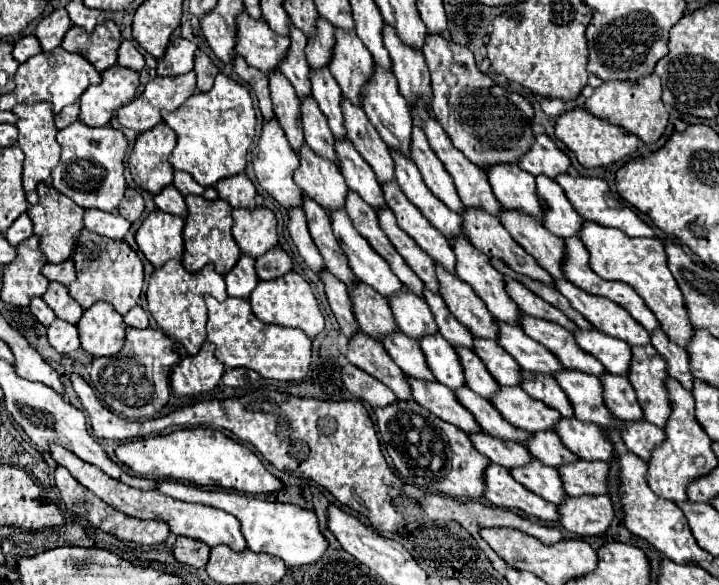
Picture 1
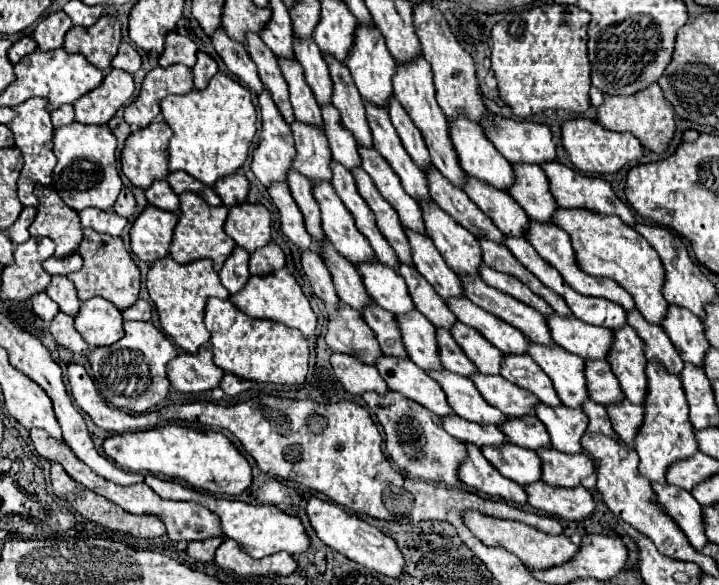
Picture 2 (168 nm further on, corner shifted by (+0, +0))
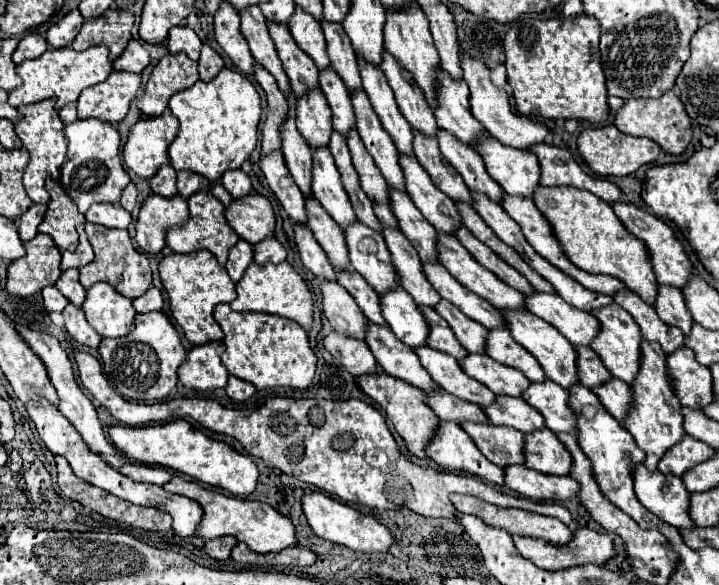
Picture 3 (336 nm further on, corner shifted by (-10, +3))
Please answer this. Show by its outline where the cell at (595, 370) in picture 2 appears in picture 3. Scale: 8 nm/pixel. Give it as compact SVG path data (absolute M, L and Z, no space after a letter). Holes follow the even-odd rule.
M574 345L578 353L578 377L584 387L596 387L610 379L610 371L602 365L600 357L590 349L582 345Z

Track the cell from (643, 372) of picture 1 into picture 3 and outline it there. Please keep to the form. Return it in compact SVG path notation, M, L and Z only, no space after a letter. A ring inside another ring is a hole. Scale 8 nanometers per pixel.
M620 305L592 309L590 313L600 323L598 337L594 337L594 343L590 343L590 349L594 349L594 353L598 353L598 357L602 357L602 363L606 365L606 369L610 369L610 373L614 377L618 377L626 383L632 383L632 379L638 373L638 351L640 351L640 341L642 341L636 321L632 321L630 313L626 313Z

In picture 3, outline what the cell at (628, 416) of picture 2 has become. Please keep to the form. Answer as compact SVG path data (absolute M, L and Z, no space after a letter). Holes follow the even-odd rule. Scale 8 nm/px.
M614 377L614 381L606 381L606 385L598 385L598 389L592 389L600 403L606 407L606 411L618 421L618 423L624 423L624 417L626 417L626 411L630 407L630 401L632 401L632 389L628 383L624 381L618 381Z

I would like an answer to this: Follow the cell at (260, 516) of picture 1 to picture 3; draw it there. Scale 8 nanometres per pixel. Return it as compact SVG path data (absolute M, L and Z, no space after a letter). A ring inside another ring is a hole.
M178 475L170 483L166 483L164 489L168 493L176 493L176 495L184 495L188 499L194 499L202 507L204 515L202 515L202 521L198 523L196 537L216 539L216 537L232 535L238 541L246 543L256 553L272 553L272 551L280 551L280 549L296 545L292 521L288 517L280 515L276 509L272 509L266 503L242 501L238 497L228 497L228 495L222 495L222 493L216 493L216 491L208 491L194 481L184 481Z

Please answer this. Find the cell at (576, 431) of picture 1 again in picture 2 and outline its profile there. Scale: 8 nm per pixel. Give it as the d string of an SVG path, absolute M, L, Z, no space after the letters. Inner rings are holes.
M536 406L536 416L542 420L550 434L550 442L556 450L566 454L582 454L584 448L580 444L586 428L588 428L588 416L582 410L574 410L568 406Z

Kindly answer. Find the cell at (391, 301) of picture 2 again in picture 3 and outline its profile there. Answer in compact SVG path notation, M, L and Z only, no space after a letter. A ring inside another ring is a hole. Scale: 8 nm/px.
M356 221L344 227L344 237L350 253L350 265L368 281L374 291L384 293L398 285L398 277L390 265L390 251L386 249L384 237L378 231Z

